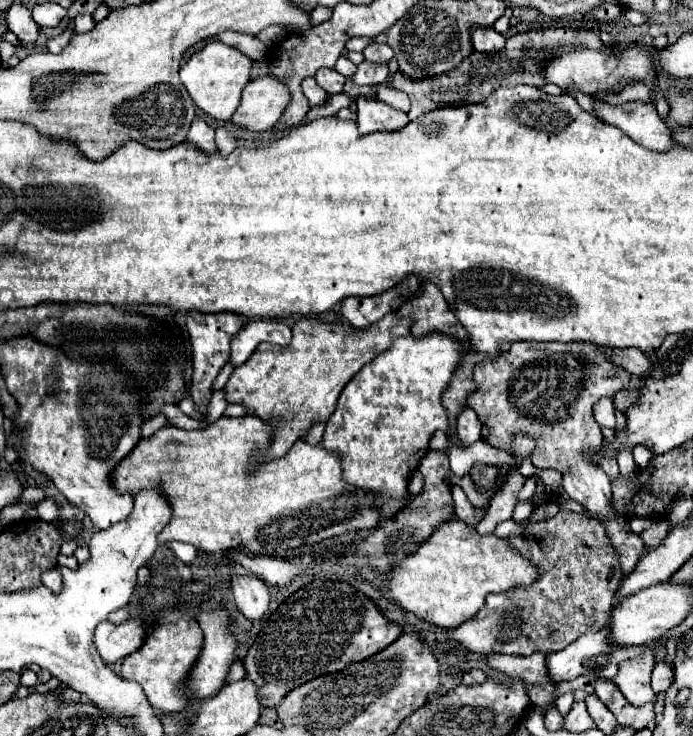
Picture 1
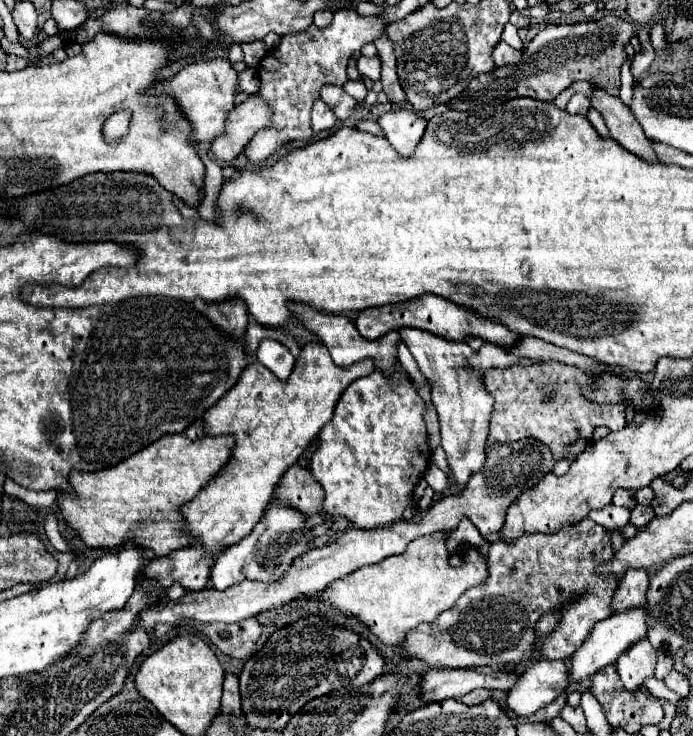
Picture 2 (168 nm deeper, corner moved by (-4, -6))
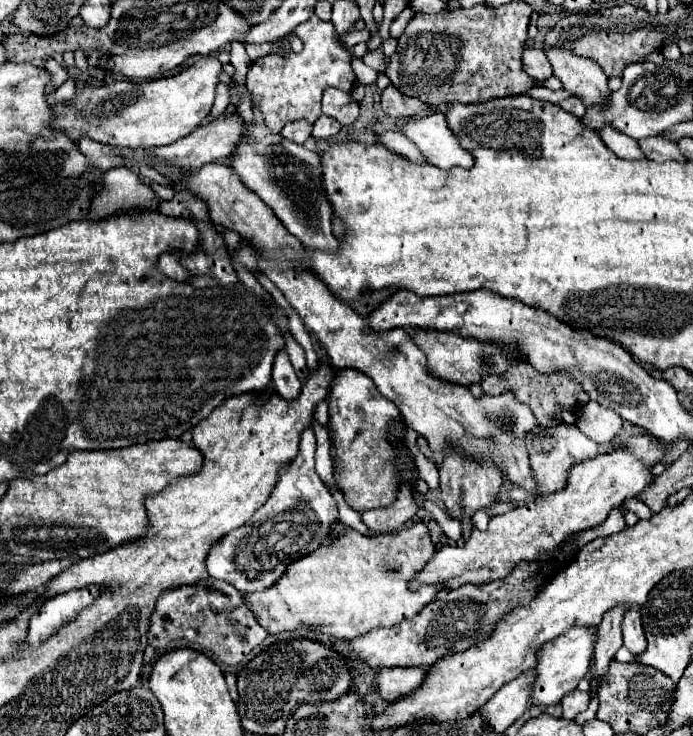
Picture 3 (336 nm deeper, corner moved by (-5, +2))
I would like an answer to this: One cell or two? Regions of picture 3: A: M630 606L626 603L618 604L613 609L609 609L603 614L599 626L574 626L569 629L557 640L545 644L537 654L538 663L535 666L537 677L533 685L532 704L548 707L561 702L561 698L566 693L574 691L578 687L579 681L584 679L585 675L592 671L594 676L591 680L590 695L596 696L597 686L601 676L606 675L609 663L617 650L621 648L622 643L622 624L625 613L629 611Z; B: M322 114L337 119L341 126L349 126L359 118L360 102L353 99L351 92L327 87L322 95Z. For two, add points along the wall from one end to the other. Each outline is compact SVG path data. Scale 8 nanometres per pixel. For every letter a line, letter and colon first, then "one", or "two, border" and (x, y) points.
A: two, border (596, 628), (597, 639), (592, 656), (591, 669)
B: one

